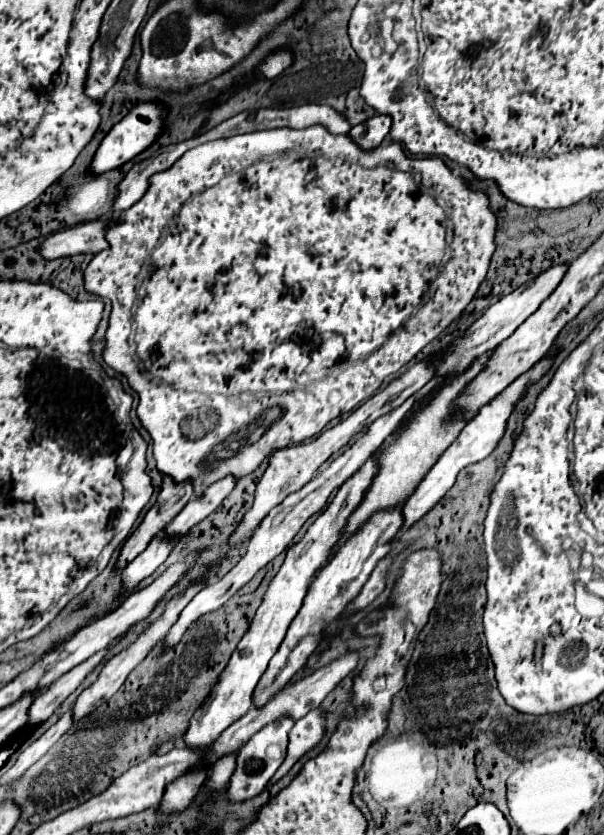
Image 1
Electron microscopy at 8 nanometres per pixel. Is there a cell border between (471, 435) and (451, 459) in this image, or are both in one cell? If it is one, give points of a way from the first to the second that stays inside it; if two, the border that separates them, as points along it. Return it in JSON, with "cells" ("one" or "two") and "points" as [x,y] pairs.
{"cells":"one","points":[[463,449]]}

